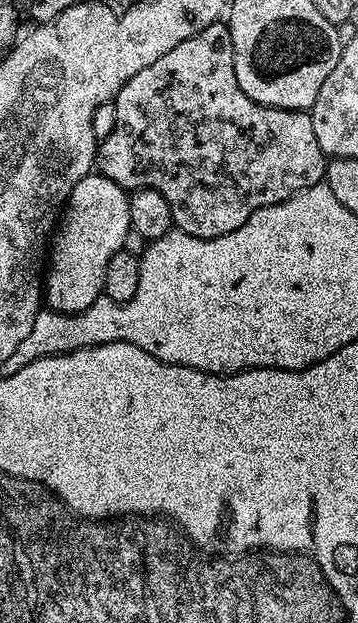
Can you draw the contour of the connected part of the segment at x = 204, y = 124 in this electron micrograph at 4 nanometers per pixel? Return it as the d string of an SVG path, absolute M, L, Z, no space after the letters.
M218 21L207 25L207 29L195 33L195 37L187 37L187 41L179 41L179 45L171 49L171 53L163 53L163 57L159 57L159 61L155 61L152 65L147 65L147 69L139 69L139 73L135 73L135 77L131 77L131 81L127 81L127 85L119 89L113 104L115 105L115 129L111 129L111 133L107 133L107 137L100 140L95 160L96 170L106 175L111 181L115 181L115 185L122 187L126 193L132 193L144 187L163 193L163 197L167 197L167 205L171 205L174 228L191 237L200 239L223 237L239 229L239 225L243 225L243 221L247 221L251 213L267 205L275 205L290 199L295 192L320 183L325 178L327 157L319 149L319 141L315 141L315 125L311 125L309 111L288 111L278 107L265 107L262 103L251 101L251 97L247 97L247 93L239 89L239 81L235 77L235 61L228 22Z

